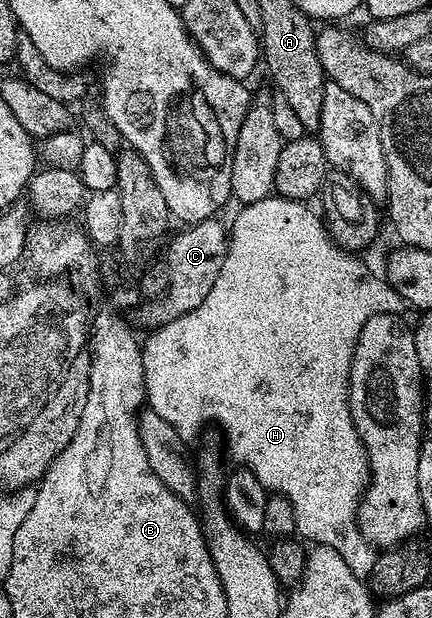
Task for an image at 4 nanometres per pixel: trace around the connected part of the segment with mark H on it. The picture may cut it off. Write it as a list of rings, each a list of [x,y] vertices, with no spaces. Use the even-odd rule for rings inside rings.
[[[272,196],[270,198],[262,198],[256,202],[248,202],[242,207],[243,211],[236,216],[235,223],[230,223],[227,255],[221,264],[221,272],[217,272],[217,281],[214,282],[212,290],[209,291],[209,296],[205,296],[205,300],[201,300],[201,304],[197,304],[197,308],[193,308],[193,312],[185,312],[185,316],[181,316],[169,324],[160,326],[157,330],[150,331],[150,333],[146,335],[147,342],[145,338],[145,341],[142,343],[143,368],[147,372],[147,396],[145,402],[150,410],[161,416],[166,423],[171,424],[184,440],[190,440],[190,438],[197,437],[199,429],[201,429],[206,422],[216,422],[216,424],[223,429],[224,436],[227,437],[227,450],[231,453],[231,458],[235,461],[235,464],[238,464],[242,467],[242,469],[253,472],[253,476],[257,476],[257,480],[261,482],[268,492],[271,494],[279,494],[282,498],[287,498],[289,500],[289,504],[293,504],[295,534],[298,535],[300,539],[308,540],[307,538],[312,538],[312,543],[322,544],[329,548],[333,548],[333,552],[337,552],[337,556],[341,556],[341,560],[345,560],[345,564],[349,564],[349,568],[353,571],[353,576],[357,576],[358,578],[365,580],[373,572],[373,564],[377,557],[376,547],[367,542],[363,533],[360,532],[358,519],[359,501],[363,498],[363,494],[367,490],[367,483],[371,480],[371,465],[367,459],[367,453],[363,447],[361,436],[353,424],[351,405],[349,404],[349,392],[351,391],[351,365],[353,364],[353,352],[355,351],[357,340],[361,336],[361,328],[365,328],[365,324],[370,318],[377,316],[375,312],[375,280],[378,278],[379,274],[377,273],[374,278],[371,278],[371,275],[376,271],[372,269],[370,265],[366,266],[366,264],[359,259],[362,257],[356,256],[350,250],[342,250],[340,246],[332,240],[331,234],[326,230],[322,217],[320,217],[316,211],[314,214],[314,212],[307,206],[310,205],[308,205],[306,201],[294,202],[292,198]]]

